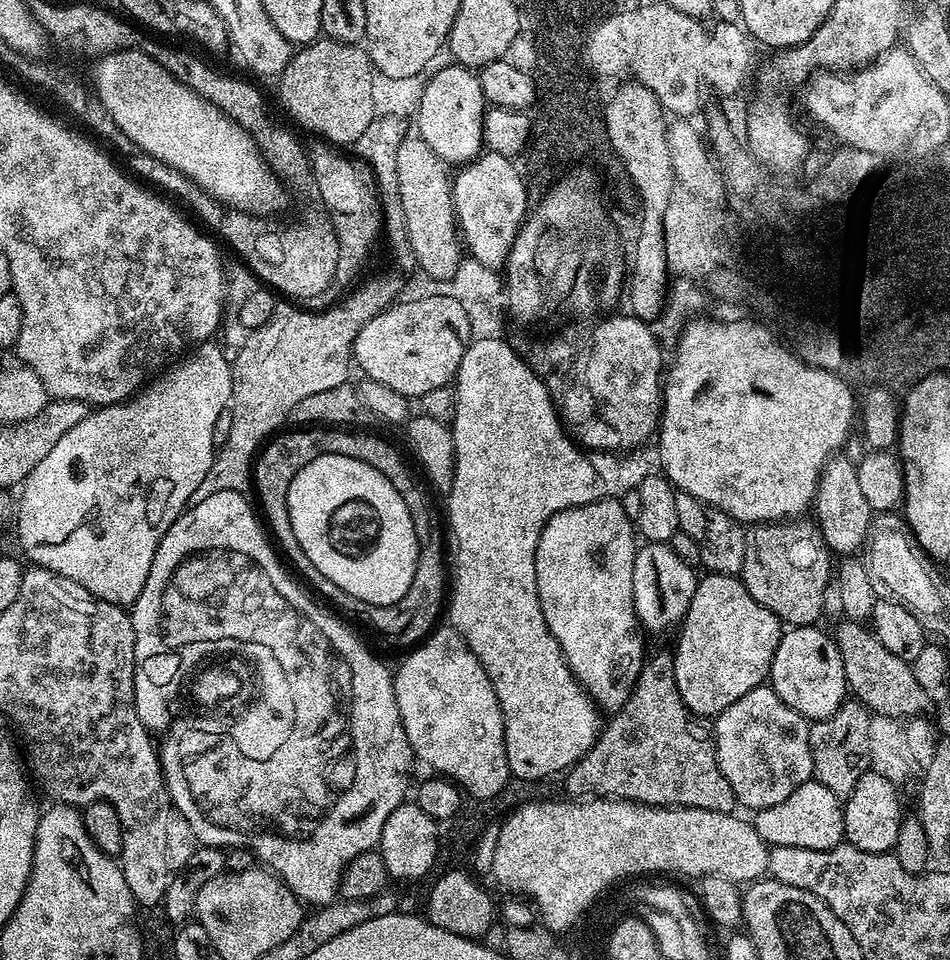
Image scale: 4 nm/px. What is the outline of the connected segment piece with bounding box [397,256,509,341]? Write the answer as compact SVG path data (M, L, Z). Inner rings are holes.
M464 256L461 257L458 270L448 280L434 279L432 275L419 270L413 272L403 279L397 296L398 302L418 302L432 297L448 296L461 302L467 317L470 318L471 341L482 338L499 340L505 335L509 294L503 277L495 269L484 266L477 259Z

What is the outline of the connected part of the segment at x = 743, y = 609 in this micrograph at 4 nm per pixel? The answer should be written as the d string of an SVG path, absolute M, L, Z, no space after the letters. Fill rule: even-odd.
M708 572L696 581L694 598L690 598L679 632L680 641L674 647L678 694L694 714L715 718L726 706L738 702L742 694L750 694L769 679L782 622L766 606L750 598L750 590L739 576Z

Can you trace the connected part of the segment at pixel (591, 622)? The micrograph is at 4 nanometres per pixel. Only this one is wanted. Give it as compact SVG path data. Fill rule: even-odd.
M616 498L595 500L586 506L567 508L558 514L554 514L554 518L550 518L546 522L546 526L542 530L542 538L538 538L536 581L538 582L538 602L542 606L542 614L546 618L546 626L550 626L550 634L554 634L554 638L564 655L564 660L568 664L569 670L572 671L572 675L575 676L576 682L593 698L596 707L605 713L608 711L608 714L619 712L623 704L627 702L628 695L632 693L634 682L638 678L638 674L643 670L646 659L643 640L645 637L642 635L640 620L636 617L636 611L634 610L634 558L638 551L636 540L638 541L638 536L634 531L634 522L626 516L621 501Z

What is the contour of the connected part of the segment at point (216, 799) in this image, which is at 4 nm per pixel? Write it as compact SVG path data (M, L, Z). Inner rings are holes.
M212 492L203 496L185 508L170 530L166 530L154 554L146 586L142 586L142 594L138 594L136 603L130 608L134 626L134 690L138 718L153 733L164 732L168 728L164 741L158 744L164 783L168 786L175 811L190 822L197 841L210 848L247 850L263 867L275 872L305 905L325 906L337 899L340 877L344 875L346 866L358 858L358 854L371 852L379 845L386 818L394 814L399 804L405 803L407 796L404 795L410 792L408 779L412 776L414 753L398 714L392 685L394 676L390 668L388 672L387 666L339 620L339 615L333 614L327 607L319 608L311 600L313 597L295 579L292 581L288 577L289 569L282 563L253 505L252 509L236 492Z

